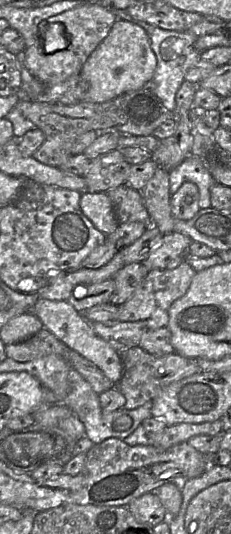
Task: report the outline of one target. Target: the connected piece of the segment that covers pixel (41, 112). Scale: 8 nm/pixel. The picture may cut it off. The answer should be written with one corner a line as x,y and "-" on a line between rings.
148,86
126,92
101,103
83,101
73,105
63,105
21,98
16,107
45,135
43,144
33,153
32,157
53,167
60,167
72,156
71,149
81,134
88,131
113,129
124,124
148,125
166,110
161,100

